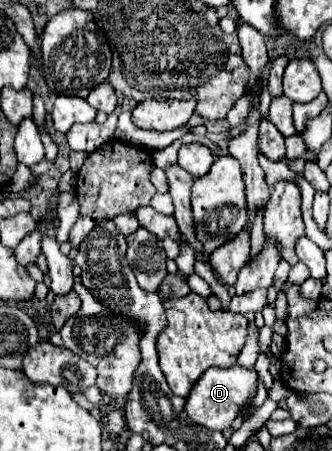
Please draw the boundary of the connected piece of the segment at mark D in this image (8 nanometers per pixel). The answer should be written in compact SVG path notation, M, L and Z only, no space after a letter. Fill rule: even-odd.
M229 367L229 369L207 369L201 379L193 385L189 397L185 399L185 413L193 423L199 423L211 431L229 429L237 413L249 405L257 391L257 371L245 367Z

